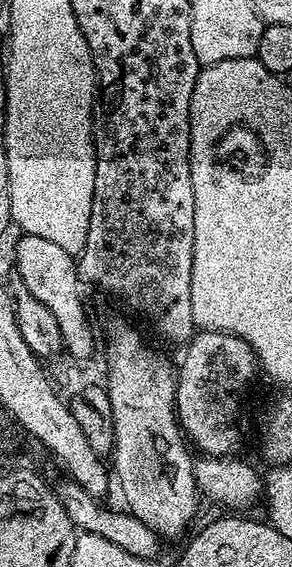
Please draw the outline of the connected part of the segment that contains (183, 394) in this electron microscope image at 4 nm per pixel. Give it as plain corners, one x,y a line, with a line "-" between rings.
197,330
183,348
184,360
178,363
176,376
176,418
191,446
204,457
232,457
240,447
240,414
244,411
244,398
248,386
258,375
258,360
252,346
242,337
225,331

